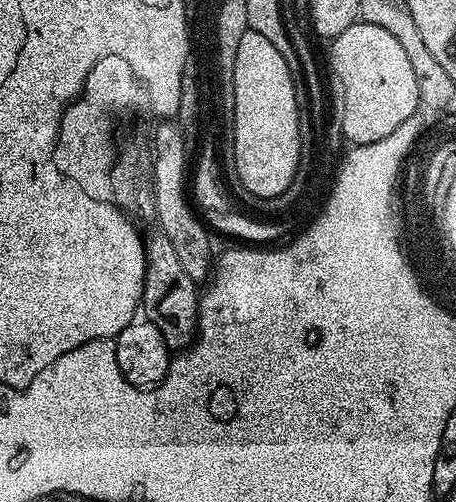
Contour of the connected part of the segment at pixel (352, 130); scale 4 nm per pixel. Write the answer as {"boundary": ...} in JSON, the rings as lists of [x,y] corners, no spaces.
{"boundary":[[[364,22],[352,24],[347,30],[343,30],[343,34],[332,37],[329,48],[329,78],[327,74],[327,88],[331,93],[333,91],[333,104],[331,100],[331,110],[335,115],[335,123],[341,127],[342,137],[350,145],[370,144],[371,142],[379,142],[379,138],[387,138],[387,134],[391,134],[391,130],[396,130],[402,122],[414,119],[418,115],[417,108],[421,104],[421,95],[419,94],[419,86],[415,82],[415,73],[411,71],[411,61],[407,58],[407,53],[403,51],[403,46],[399,46],[399,42],[395,42],[395,34],[387,34],[387,30],[383,30],[379,26],[371,26]]]}

